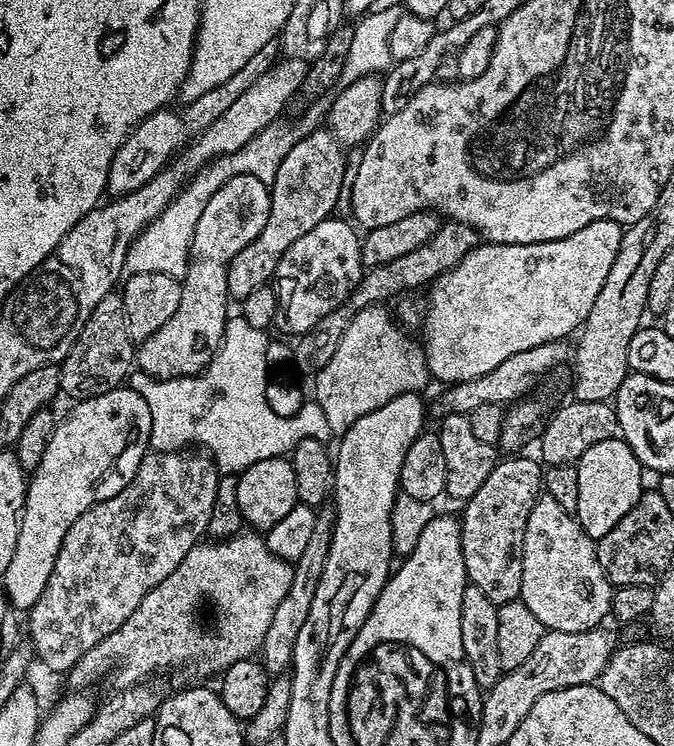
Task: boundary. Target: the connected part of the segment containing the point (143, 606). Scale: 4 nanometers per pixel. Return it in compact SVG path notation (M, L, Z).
M252 530L241 531L239 536L232 536L229 540L195 544L190 550L190 554L186 554L186 558L182 558L182 562L178 562L178 566L174 566L174 571L166 574L166 578L162 578L162 582L158 582L158 586L154 586L154 590L150 590L150 594L146 594L146 598L142 598L138 610L134 610L134 614L130 614L130 618L126 618L126 622L122 622L122 626L118 626L118 630L114 630L114 634L102 638L102 642L98 642L98 646L86 650L86 654L82 654L82 658L78 658L78 662L66 673L69 689L88 690L91 684L98 683L99 680L104 679L111 672L116 672L117 685L115 687L120 690L129 688L141 681L147 681L157 674L162 674L158 672L164 672L167 668L193 668L194 671L201 672L204 676L214 675L213 677L215 677L217 674L224 673L230 666L234 666L234 662L253 659L264 647L264 639L274 619L275 608L287 597L287 592L290 590L292 582L292 575L293 565L287 560L270 554L270 550L264 541L264 536Z

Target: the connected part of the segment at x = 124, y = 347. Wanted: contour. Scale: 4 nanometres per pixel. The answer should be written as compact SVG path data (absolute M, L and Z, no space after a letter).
M112 291L94 306L90 318L86 318L86 326L82 326L82 334L74 342L70 354L59 365L60 391L66 397L76 396L77 401L85 400L119 388L129 379L134 368L134 341L126 330L126 310L124 298L119 291Z

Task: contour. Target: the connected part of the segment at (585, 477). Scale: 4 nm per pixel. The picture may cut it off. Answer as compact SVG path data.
M622 438L590 446L575 466L578 470L578 510L574 515L587 536L597 541L610 534L610 530L630 514L641 492L645 491L646 469Z

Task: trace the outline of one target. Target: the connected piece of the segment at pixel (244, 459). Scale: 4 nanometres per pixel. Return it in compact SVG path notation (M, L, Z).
M239 314L229 315L224 327L224 337L220 349L208 363L208 367L197 376L183 376L169 380L156 380L153 376L139 370L130 376L130 387L146 398L146 406L150 406L152 429L150 430L149 449L153 452L178 452L188 450L191 444L197 444L197 449L207 450L217 469L224 474L239 474L244 472L254 462L262 462L275 456L287 457L293 448L306 438L323 440L333 439L334 433L326 422L322 407L315 402L306 402L296 411L294 416L279 416L270 410L266 402L266 386L270 382L268 376L268 335L258 326L250 326L246 318Z

